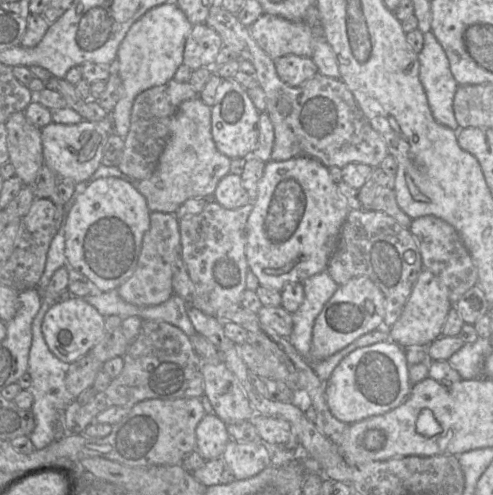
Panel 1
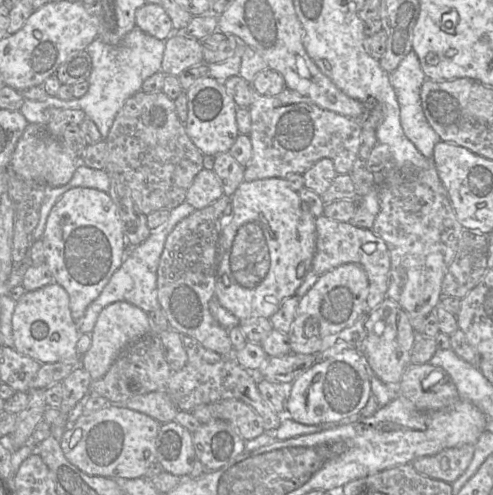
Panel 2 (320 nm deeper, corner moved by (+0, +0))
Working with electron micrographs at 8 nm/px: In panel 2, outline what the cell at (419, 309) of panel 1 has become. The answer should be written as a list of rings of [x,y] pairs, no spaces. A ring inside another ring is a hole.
[[[386,297],[373,311],[366,314],[365,328],[366,336],[360,352],[383,383],[398,386],[405,368],[410,363],[410,353],[418,338],[407,313],[397,302]]]

